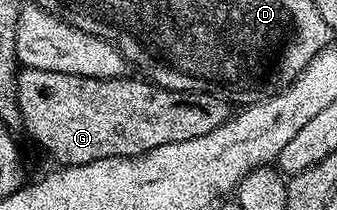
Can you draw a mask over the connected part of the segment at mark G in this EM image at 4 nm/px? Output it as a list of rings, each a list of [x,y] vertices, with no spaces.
[[[24,67],[16,76],[16,100],[23,130],[28,130],[36,138],[37,145],[53,159],[53,164],[73,167],[115,155],[142,155],[155,147],[197,139],[218,129],[229,118],[230,111],[224,108],[227,106],[217,96],[171,91],[168,87],[159,87],[157,83],[149,83],[140,77],[128,78],[95,79]]]

